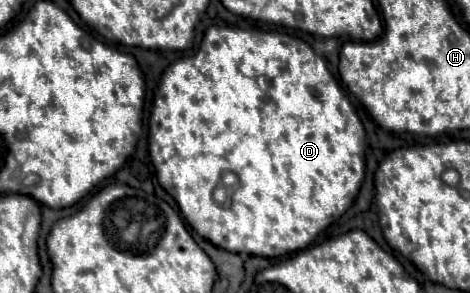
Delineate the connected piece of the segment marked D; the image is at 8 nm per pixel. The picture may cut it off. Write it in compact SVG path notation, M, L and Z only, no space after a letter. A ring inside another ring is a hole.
M211 26L203 37L203 43L199 45L199 53L178 59L163 74L161 85L155 95L153 111L149 115L151 161L157 169L157 179L161 187L177 201L181 215L201 237L233 253L261 255L267 258L277 258L288 253L291 255L299 249L312 245L325 227L329 227L335 219L339 219L349 209L361 187L365 175L365 155L363 155L365 129L354 109L343 87L340 87L339 82L327 71L325 61L303 39L291 37L287 33L271 33L258 29L243 30L234 26ZM225 171L233 171L239 177L239 189L235 191L235 197L231 197L229 205L217 205L217 201L213 199L213 189L217 187L219 177Z

